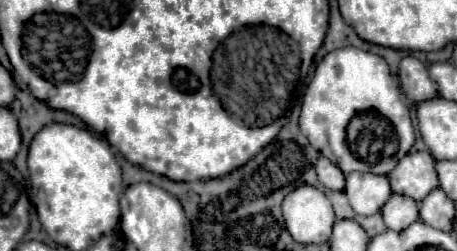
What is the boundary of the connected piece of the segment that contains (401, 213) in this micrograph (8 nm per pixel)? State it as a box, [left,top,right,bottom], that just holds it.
[383,194,419,230]

